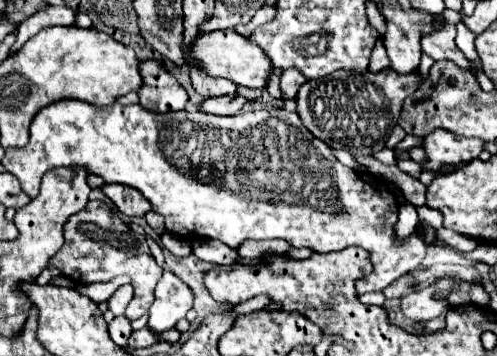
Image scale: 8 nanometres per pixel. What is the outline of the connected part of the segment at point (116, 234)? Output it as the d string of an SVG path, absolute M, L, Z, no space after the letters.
M91 200L81 214L75 214L65 224L65 244L63 248L49 260L49 266L59 268L67 278L91 284L91 282L109 282L115 276L129 276L131 286L135 288L135 296L129 302L125 316L129 320L135 320L143 316L153 298L155 298L155 284L159 282L163 268L155 262L145 236L135 234L129 230L129 226L111 212L111 208L101 200Z

